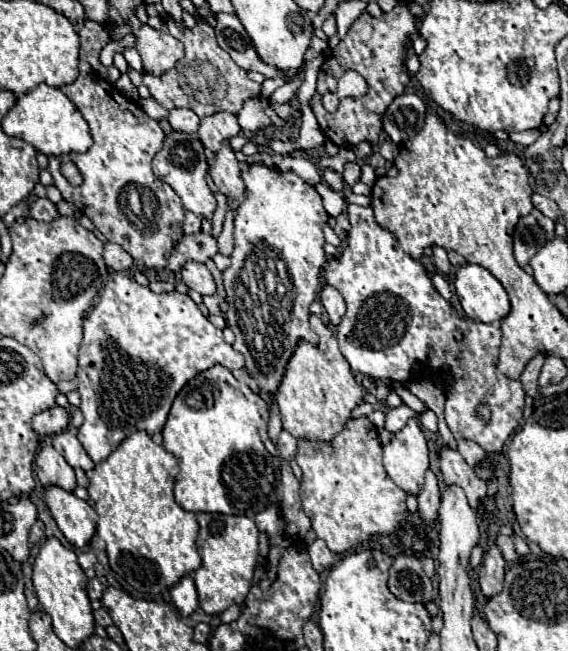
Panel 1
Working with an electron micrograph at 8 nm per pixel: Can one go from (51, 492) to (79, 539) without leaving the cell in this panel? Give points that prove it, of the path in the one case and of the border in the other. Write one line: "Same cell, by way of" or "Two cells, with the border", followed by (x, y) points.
Same cell, by way of (67, 527)

